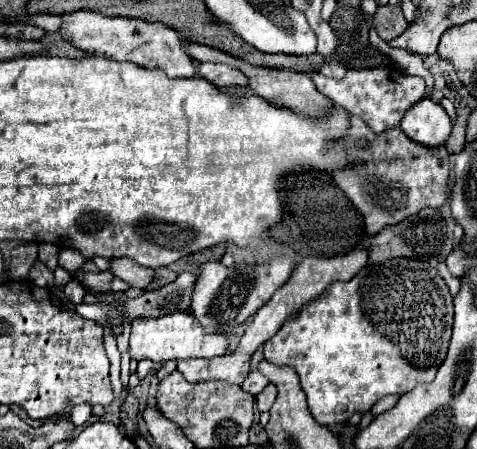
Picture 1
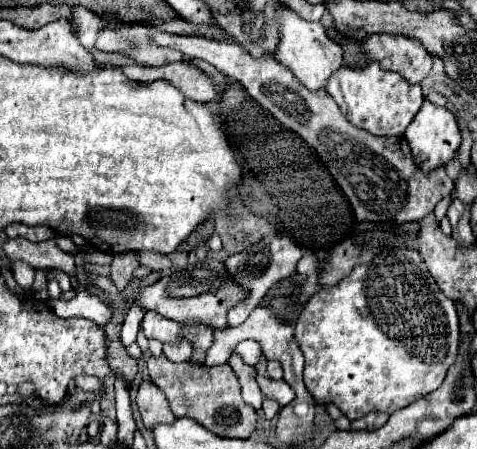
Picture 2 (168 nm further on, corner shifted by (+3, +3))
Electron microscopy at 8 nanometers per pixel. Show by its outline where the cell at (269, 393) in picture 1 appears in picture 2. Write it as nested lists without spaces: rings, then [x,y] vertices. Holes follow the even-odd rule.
[[[257,377],[257,383],[259,383],[259,387],[261,387],[261,393],[263,393],[263,397],[269,397],[269,399],[275,399],[281,407],[283,405],[287,405],[287,403],[291,403],[293,401],[293,397],[295,397],[295,393],[293,393],[293,389],[285,383],[285,381],[271,381],[271,379],[267,379],[267,377]]]

